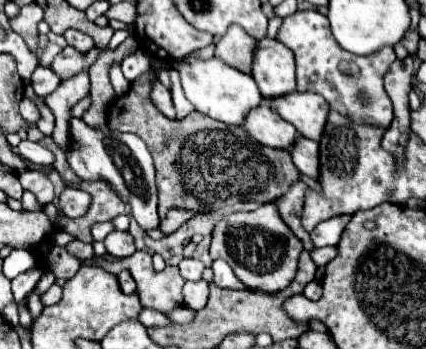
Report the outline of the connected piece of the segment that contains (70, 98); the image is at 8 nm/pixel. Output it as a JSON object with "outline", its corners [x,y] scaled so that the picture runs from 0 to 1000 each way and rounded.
{"outline":[[[190,206],[171,223],[148,229],[138,241],[138,252],[106,281],[106,298],[120,309],[120,321],[129,332],[124,401],[148,436],[157,436],[171,413],[167,367],[162,367],[162,355],[167,355],[167,304],[176,304],[204,269],[209,269],[209,212]]]}

